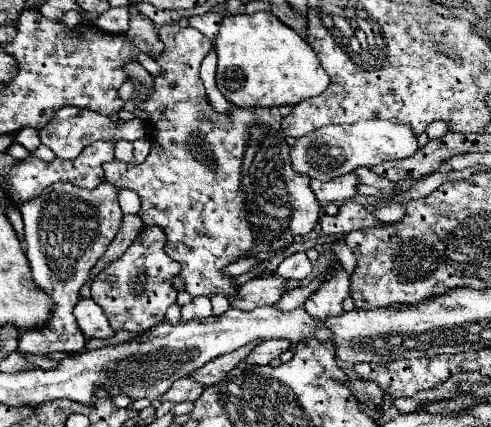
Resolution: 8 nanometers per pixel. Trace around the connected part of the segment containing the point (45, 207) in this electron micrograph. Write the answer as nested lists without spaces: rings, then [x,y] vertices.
[[[68,183],[50,185],[34,201],[20,207],[26,233],[26,257],[30,261],[32,281],[52,297],[52,313],[44,327],[30,329],[20,337],[18,353],[50,355],[54,351],[78,353],[86,345],[86,337],[78,329],[72,309],[78,303],[78,291],[86,283],[90,269],[106,251],[122,225],[122,209],[118,205],[118,187],[110,183],[98,189],[78,189]]]

